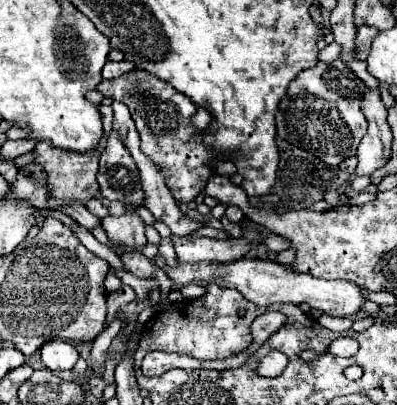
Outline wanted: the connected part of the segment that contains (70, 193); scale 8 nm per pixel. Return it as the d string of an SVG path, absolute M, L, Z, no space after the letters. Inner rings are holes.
M101 104L99 106L99 112L101 112L101 120L103 120L103 138L99 140L99 146L93 150L93 152L87 152L87 154L77 154L77 152L67 152L67 150L59 150L55 148L51 142L39 142L37 148L33 150L37 154L35 162L37 164L43 164L45 172L47 172L47 188L49 188L49 204L53 206L51 210L55 210L55 206L63 204L63 202L83 202L87 204L97 192L99 192L99 184L97 184L97 168L99 168L99 156L105 148L105 140L107 140L107 134L111 132L111 122L113 122L113 110L111 106L105 106Z

